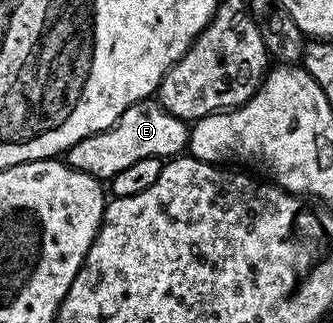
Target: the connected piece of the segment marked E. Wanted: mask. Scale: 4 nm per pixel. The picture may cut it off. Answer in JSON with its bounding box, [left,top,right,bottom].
[64,99,190,179]

